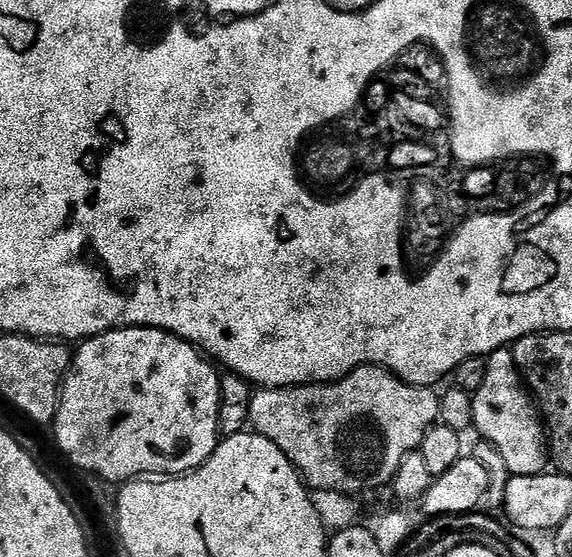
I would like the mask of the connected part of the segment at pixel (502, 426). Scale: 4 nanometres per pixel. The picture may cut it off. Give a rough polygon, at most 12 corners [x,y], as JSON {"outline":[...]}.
{"outline":[[511,350],[486,359],[474,431],[511,476],[548,463],[546,429]]}

